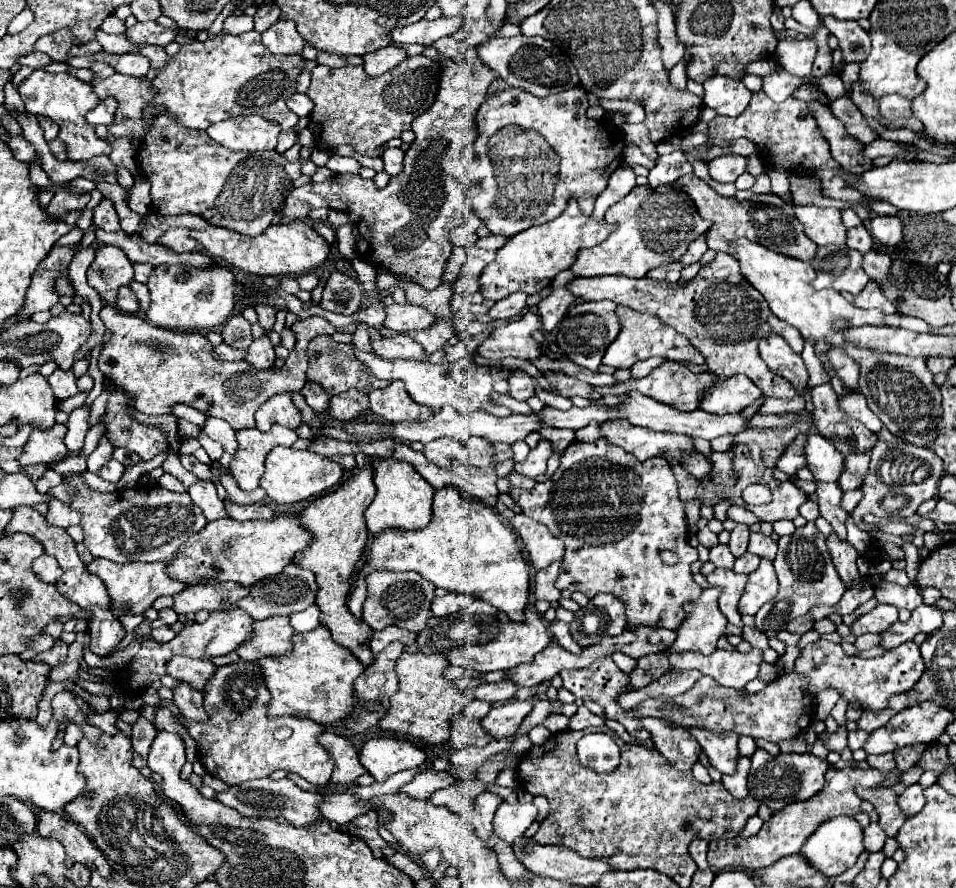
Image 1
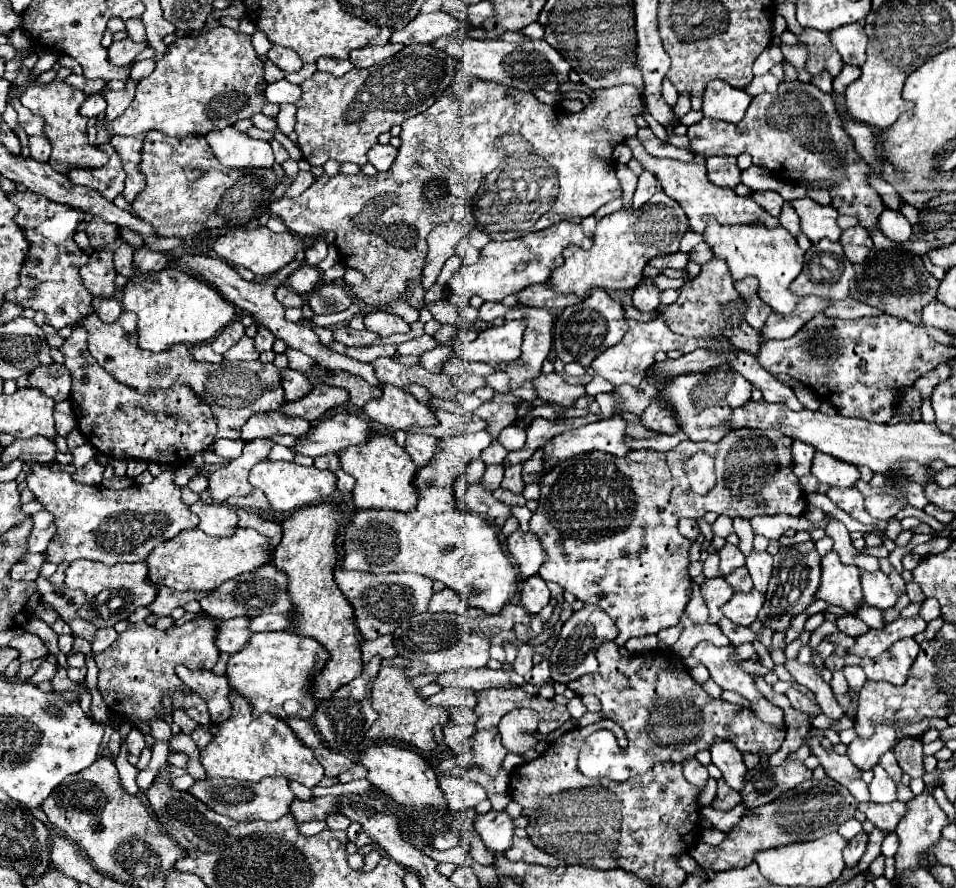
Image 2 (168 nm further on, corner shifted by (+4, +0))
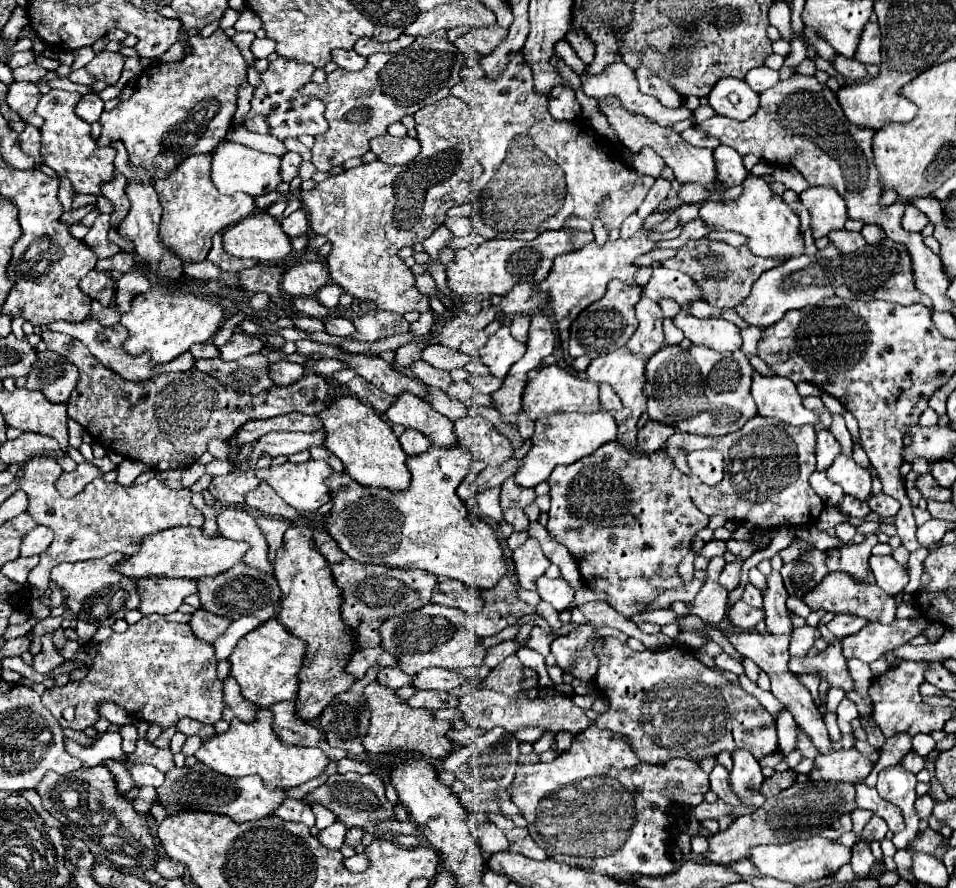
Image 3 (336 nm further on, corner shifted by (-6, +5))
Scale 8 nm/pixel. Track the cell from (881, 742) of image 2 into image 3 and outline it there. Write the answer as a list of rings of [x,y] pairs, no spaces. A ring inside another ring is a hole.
[[[856,748],[852,750],[840,750],[840,752],[828,752],[818,754],[814,760],[814,768],[808,774],[812,780],[848,780],[848,782],[860,782],[868,776],[868,772],[874,768],[874,762],[860,754]]]

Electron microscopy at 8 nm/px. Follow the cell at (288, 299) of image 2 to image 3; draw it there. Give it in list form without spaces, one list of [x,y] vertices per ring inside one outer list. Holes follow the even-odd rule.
[[[314,296],[310,298],[294,298],[292,300],[292,306],[296,312],[304,314],[304,316],[310,316],[310,318],[322,318],[328,314],[328,308],[324,308]]]

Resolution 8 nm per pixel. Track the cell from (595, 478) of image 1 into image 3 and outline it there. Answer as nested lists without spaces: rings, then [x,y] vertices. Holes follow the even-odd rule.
[[[604,444],[604,448],[580,458],[576,464],[556,468],[548,484],[552,508],[546,528],[550,536],[574,556],[584,584],[594,592],[606,594],[606,602],[618,614],[630,618],[644,612],[666,590],[684,586],[678,564],[690,552],[690,538],[708,526],[708,516],[692,504],[688,496],[690,478],[674,466],[666,450],[644,456],[644,452],[632,452],[620,444]]]

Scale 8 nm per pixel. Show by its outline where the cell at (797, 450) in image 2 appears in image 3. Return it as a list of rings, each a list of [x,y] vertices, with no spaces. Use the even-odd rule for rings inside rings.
[[[818,430],[816,432],[816,460],[818,460],[816,468],[826,470],[838,454],[840,454],[838,440],[828,430]]]

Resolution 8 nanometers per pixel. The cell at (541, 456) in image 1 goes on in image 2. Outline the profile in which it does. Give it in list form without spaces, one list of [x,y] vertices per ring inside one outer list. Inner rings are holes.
[[[512,465],[508,469],[504,469],[504,479],[500,483],[502,489],[508,489],[516,495],[522,495],[524,491],[524,481],[522,481],[522,465]]]

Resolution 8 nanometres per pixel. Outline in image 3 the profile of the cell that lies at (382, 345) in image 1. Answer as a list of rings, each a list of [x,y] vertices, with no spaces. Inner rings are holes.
[[[332,318],[332,320],[326,320],[326,332],[332,336],[352,336],[354,328],[352,328],[352,322],[346,318]]]

